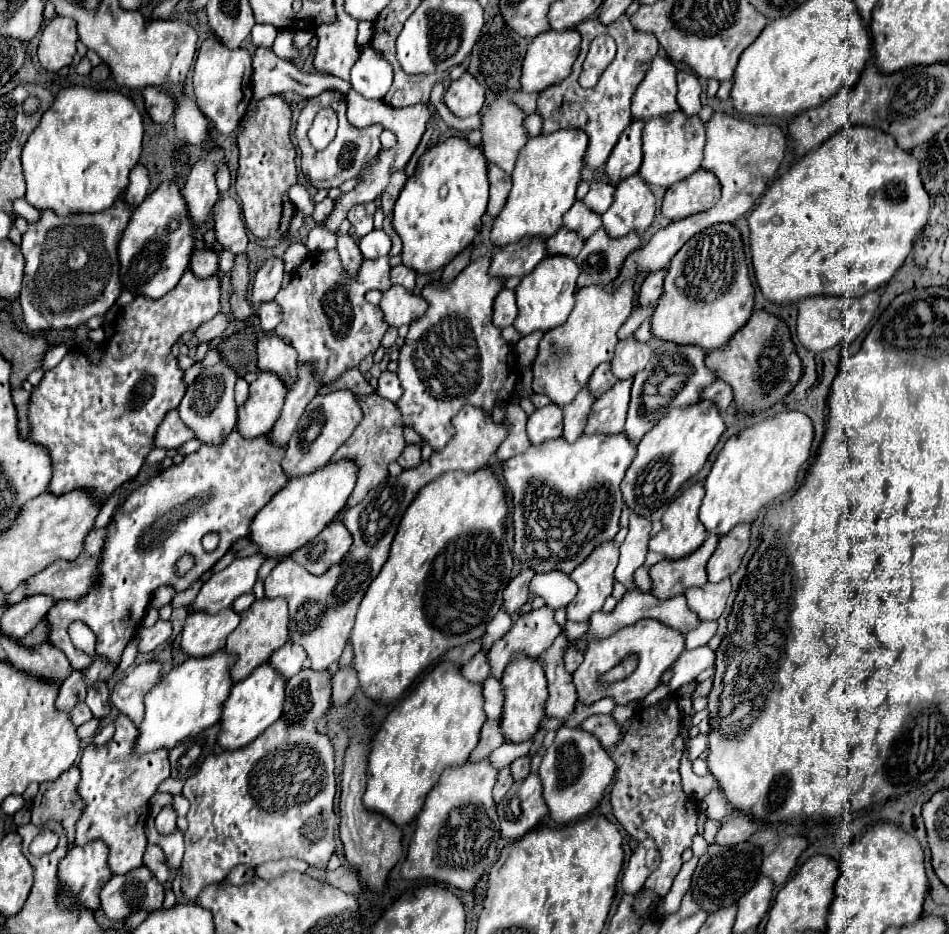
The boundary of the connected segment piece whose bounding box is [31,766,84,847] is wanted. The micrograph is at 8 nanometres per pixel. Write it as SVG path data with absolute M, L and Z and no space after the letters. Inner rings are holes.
M71 766L55 782L41 784L31 804L31 822L41 826L45 820L59 820L67 828L69 847L74 846L76 823L84 808L76 792L80 779L79 768Z

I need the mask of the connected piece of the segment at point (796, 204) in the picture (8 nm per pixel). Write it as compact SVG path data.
M855 126L855 128L845 128L841 132L837 132L835 136L831 136L825 144L821 144L819 148L815 148L813 152L809 152L807 156L803 156L799 162L795 162L787 174L783 174L783 178L775 180L775 184L765 192L765 196L761 198L759 206L747 216L749 222L749 230L751 230L751 262L755 268L755 278L757 284L763 292L763 296L773 302L773 304L797 304L803 298L811 298L811 296L847 296L847 298L859 298L871 290L879 290L883 288L893 276L895 272L901 268L901 264L905 262L907 254L913 248L913 242L917 238L917 234L923 230L923 226L927 224L927 214L931 208L931 198L925 192L921 178L919 178L919 164L917 160L905 152L899 150L895 146L895 138L891 138L889 134L881 132L881 130L873 130L867 126Z

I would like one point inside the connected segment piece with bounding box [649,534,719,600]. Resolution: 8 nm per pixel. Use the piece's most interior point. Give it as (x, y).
(670, 578)

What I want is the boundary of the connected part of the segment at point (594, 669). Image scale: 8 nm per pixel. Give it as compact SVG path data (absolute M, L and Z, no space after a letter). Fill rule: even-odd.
M639 620L633 626L621 628L607 640L595 640L585 650L583 664L573 672L573 684L577 688L577 696L581 704L593 704L601 698L611 698L615 704L631 704L643 700L653 688L659 686L661 674L673 666L679 654L685 650L685 636L667 628L667 624L659 624L659 620ZM637 656L637 668L627 680L617 680L615 684L601 684L601 676L617 666L621 660Z

